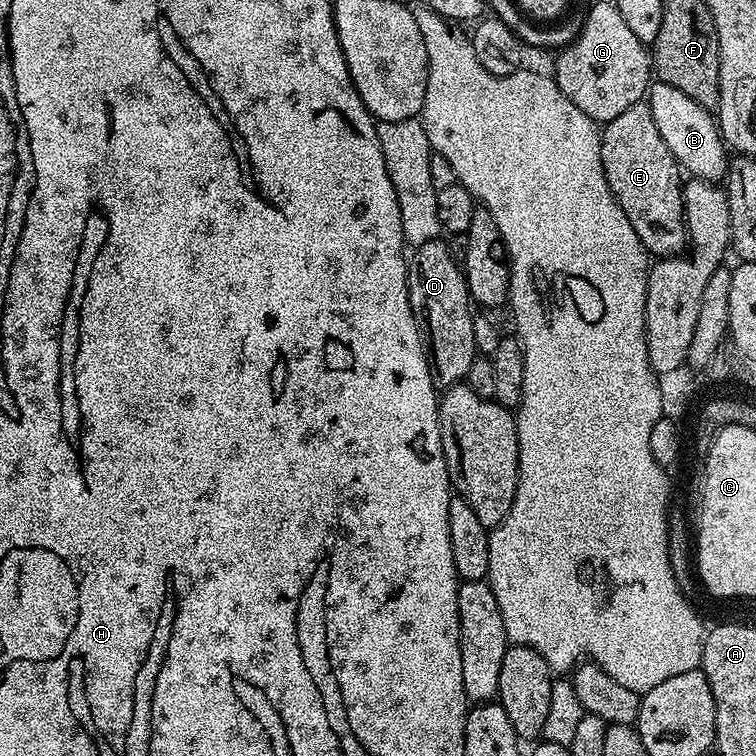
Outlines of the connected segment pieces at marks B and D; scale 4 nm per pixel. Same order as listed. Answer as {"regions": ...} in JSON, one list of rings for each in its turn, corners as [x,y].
{"regions":[[[[659,82],[649,87],[646,103],[652,111],[654,126],[658,126],[658,134],[662,134],[662,142],[666,142],[670,154],[674,154],[676,163],[689,177],[713,182],[725,179],[730,152],[720,135],[717,117],[709,109],[698,106],[698,102],[682,94],[682,90],[674,90],[674,86]]],[[[437,238],[411,249],[408,297],[420,337],[424,339],[424,353],[432,383],[440,390],[452,388],[467,377],[478,353],[472,329],[474,308],[470,303],[464,269],[457,257],[450,254],[443,239]]]]}

